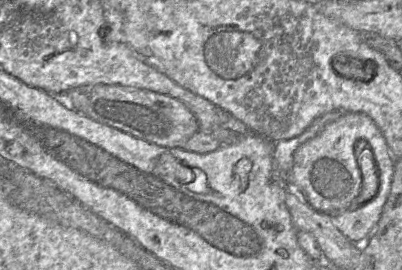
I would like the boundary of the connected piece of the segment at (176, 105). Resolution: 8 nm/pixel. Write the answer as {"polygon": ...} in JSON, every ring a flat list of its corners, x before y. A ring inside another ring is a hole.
{"polygon":[[89,84,57,93,54,97,60,103,69,105,73,110,98,123,166,148,183,148,199,131,195,116,182,102,145,89]]}

